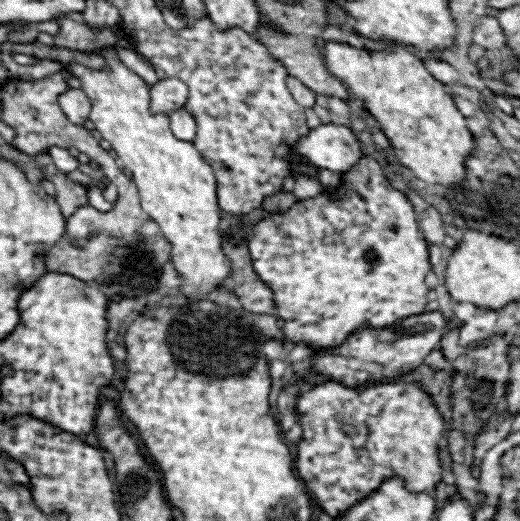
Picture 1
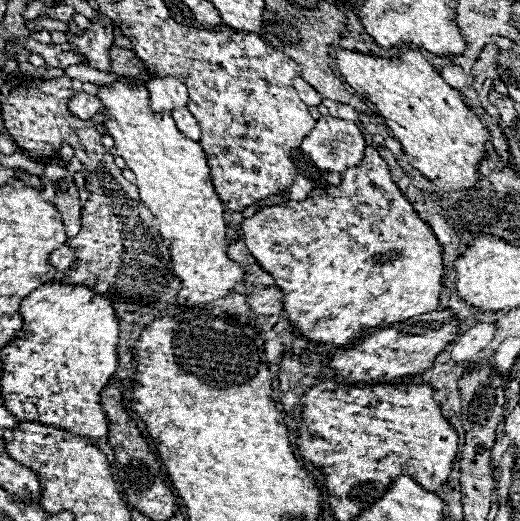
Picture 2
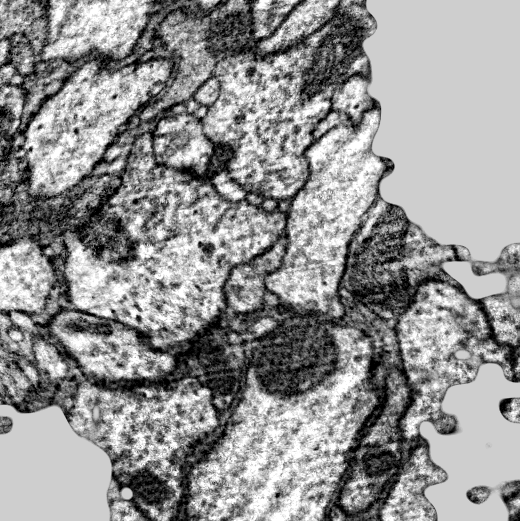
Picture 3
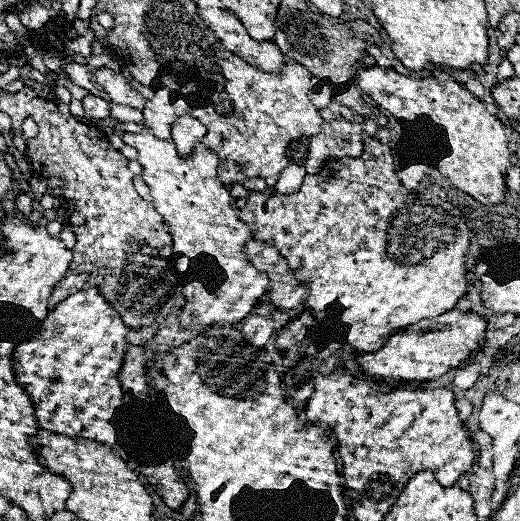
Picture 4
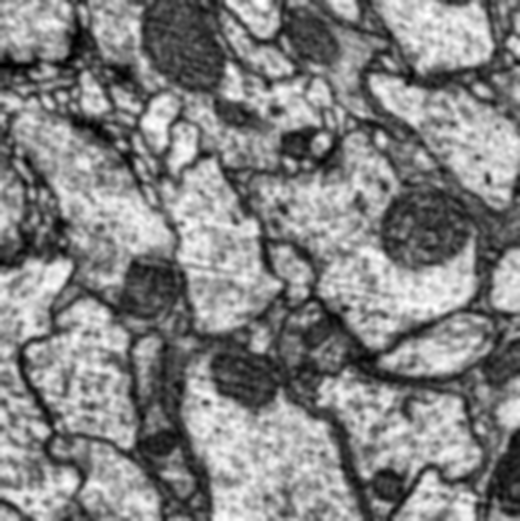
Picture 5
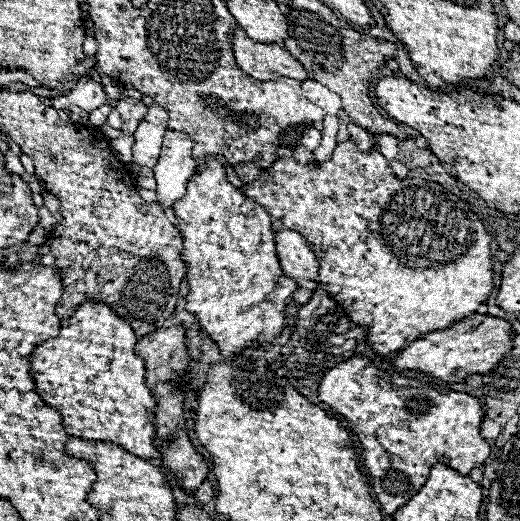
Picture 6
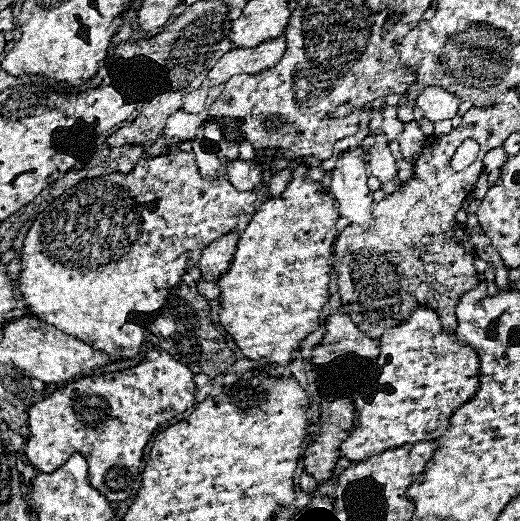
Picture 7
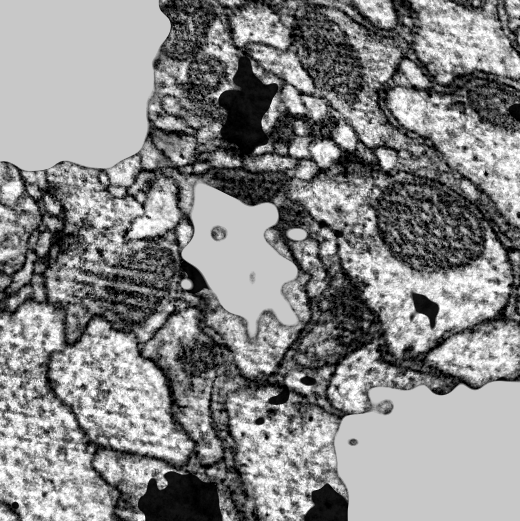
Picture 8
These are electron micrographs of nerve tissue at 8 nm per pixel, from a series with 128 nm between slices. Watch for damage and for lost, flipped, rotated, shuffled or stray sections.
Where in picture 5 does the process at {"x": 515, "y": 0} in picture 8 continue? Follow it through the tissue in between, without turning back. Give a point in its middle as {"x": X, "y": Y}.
{"x": 512, "y": 43}

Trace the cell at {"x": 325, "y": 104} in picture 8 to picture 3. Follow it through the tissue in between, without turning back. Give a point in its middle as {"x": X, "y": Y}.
{"x": 206, "y": 95}

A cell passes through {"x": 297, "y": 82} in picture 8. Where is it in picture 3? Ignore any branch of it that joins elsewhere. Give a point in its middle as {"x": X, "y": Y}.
{"x": 316, "y": 10}

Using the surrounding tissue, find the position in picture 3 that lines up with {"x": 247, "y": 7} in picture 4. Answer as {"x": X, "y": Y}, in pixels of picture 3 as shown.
{"x": 272, "y": 7}

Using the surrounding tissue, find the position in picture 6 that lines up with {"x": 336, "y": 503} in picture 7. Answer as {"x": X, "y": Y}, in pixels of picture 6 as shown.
{"x": 183, "y": 503}

